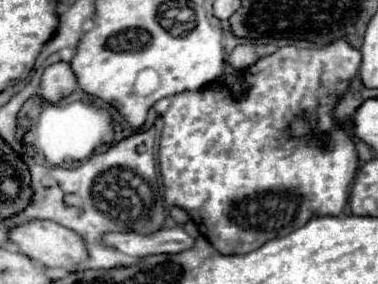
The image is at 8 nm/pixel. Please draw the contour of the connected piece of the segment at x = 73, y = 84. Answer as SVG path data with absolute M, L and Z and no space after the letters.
M67 62L47 66L41 76L41 96L47 102L59 102L61 98L69 96L77 86L77 76Z

